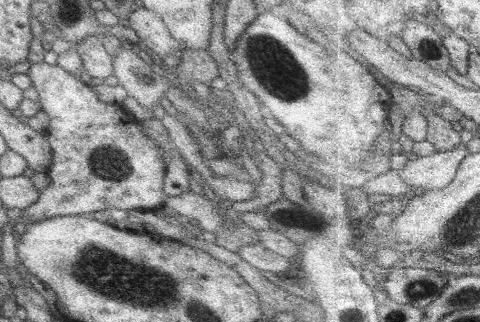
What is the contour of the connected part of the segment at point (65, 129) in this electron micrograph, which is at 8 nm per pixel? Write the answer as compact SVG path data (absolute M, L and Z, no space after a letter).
M45 62L41 63L27 63L27 76L31 81L31 87L37 91L39 97L39 107L40 110L46 114L48 117L48 130L45 134L47 142L49 143L50 149L52 150L52 159L51 164L46 170L46 175L51 181L50 184L40 192L37 200L33 202L31 206L23 209L23 217L29 218L29 221L25 225L39 222L40 220L54 217L54 216L75 216L83 215L87 216L90 213L97 212L99 210L110 210L112 208L117 208L117 210L131 210L143 209L143 210L155 210L161 208L167 201L167 197L163 195L163 180L165 172L165 163L163 163L157 153L158 147L153 143L149 137L146 137L143 132L141 132L141 125L131 114L129 114L121 105L113 103L103 103L94 95L90 90L90 86L87 86L83 81L81 81L78 76L73 76L66 71L63 71L61 68L56 67L55 65L49 65Z

